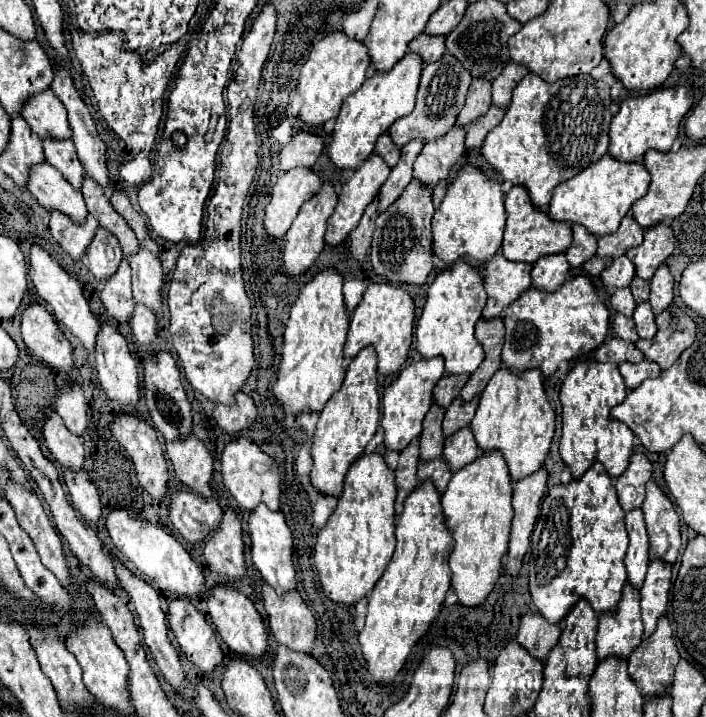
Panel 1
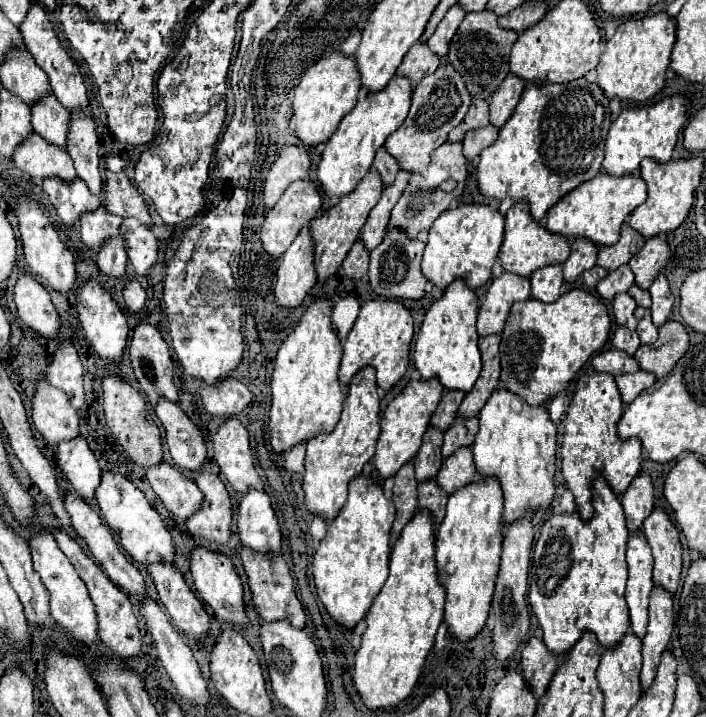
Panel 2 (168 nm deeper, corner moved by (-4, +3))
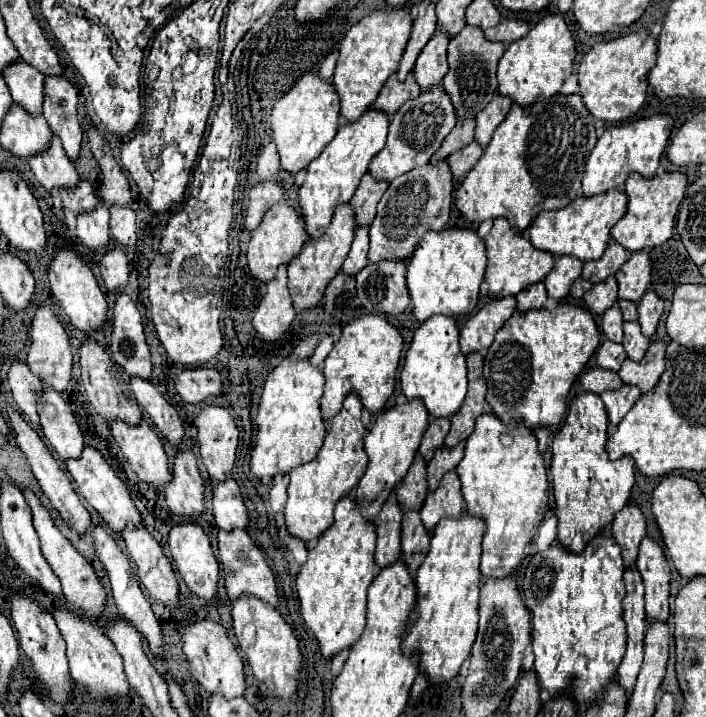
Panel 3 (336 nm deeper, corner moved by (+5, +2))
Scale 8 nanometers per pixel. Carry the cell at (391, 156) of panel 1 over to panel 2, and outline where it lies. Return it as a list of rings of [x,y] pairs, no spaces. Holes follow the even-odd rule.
[[[380,147],[378,153],[376,153],[376,159],[374,159],[374,169],[380,173],[380,179],[382,179],[384,187],[388,187],[396,179],[398,163],[392,157],[388,157],[388,151],[384,147]]]

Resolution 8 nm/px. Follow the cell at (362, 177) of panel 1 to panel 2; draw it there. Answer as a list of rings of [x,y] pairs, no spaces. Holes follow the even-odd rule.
[[[370,169],[368,177],[364,177],[360,181],[360,185],[346,197],[340,199],[338,205],[330,207],[320,219],[312,219],[310,221],[310,237],[314,243],[314,265],[316,265],[316,273],[318,273],[318,281],[324,283],[328,277],[332,277],[338,267],[342,265],[346,253],[350,251],[350,247],[358,241],[360,231],[368,219],[370,209],[378,203],[382,193],[382,183],[380,183],[380,175],[376,173],[376,169]]]

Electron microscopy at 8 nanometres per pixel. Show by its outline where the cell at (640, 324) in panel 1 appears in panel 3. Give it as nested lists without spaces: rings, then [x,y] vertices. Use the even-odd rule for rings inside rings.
[[[623,322],[623,330],[625,330],[623,346],[625,346],[627,356],[633,360],[641,360],[651,340],[641,334],[641,326],[637,322]]]

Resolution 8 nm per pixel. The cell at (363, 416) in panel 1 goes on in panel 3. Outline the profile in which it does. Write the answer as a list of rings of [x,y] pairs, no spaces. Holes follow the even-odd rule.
[[[349,392],[343,400],[343,408],[335,418],[331,418],[329,432],[325,436],[325,442],[321,450],[317,452],[317,458],[301,464],[291,470],[291,484],[289,484],[289,498],[285,504],[285,524],[289,534],[309,542],[313,538],[319,538],[331,524],[333,524],[333,506],[339,498],[343,498],[363,476],[363,470],[367,466],[367,454],[363,450],[363,438],[365,438],[365,426],[361,422],[361,398],[357,392]]]

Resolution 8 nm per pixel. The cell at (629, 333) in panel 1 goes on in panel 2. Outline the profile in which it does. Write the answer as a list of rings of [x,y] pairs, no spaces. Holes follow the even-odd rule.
[[[618,327],[616,333],[612,335],[612,347],[618,349],[618,351],[628,353],[632,357],[636,353],[636,349],[640,347],[640,339],[638,339],[638,335],[634,331]]]

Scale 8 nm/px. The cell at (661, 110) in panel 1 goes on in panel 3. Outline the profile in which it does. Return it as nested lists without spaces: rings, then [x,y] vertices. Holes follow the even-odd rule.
[[[653,114],[649,118],[639,118],[633,122],[609,124],[589,156],[583,178],[583,194],[595,196],[607,192],[609,188],[621,188],[631,172],[639,172],[645,178],[655,176],[671,128],[673,128],[673,118],[669,114]]]

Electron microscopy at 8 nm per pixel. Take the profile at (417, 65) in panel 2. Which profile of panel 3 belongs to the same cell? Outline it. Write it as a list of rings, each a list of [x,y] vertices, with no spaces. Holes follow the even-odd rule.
[[[413,72],[407,74],[405,82],[401,82],[397,78],[397,74],[393,74],[385,84],[383,90],[379,92],[379,98],[375,100],[373,108],[377,110],[385,110],[387,114],[393,114],[395,110],[399,110],[399,106],[411,98],[417,98],[421,92],[421,86],[417,84]]]

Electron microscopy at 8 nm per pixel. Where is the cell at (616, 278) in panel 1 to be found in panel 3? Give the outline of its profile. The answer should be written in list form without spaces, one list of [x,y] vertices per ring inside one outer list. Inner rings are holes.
[[[609,276],[605,282],[595,284],[591,290],[587,290],[587,294],[583,296],[585,306],[593,312],[593,314],[603,314],[613,302],[617,300],[617,278]]]

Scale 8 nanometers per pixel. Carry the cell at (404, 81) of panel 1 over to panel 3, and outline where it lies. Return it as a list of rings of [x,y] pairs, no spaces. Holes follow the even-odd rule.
[[[369,108],[355,122],[347,122],[339,128],[337,136],[323,148],[323,152],[307,166],[307,178],[299,188],[299,212],[305,218],[307,232],[311,238],[317,238],[327,230],[335,208],[343,202],[349,202],[353,192],[359,186],[361,174],[367,172],[371,158],[385,146],[389,126],[389,114],[383,110]]]

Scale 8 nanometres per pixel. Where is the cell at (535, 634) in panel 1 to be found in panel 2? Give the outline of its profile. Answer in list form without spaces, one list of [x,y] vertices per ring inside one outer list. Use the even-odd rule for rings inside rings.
[[[532,637],[526,643],[526,647],[522,651],[520,671],[522,671],[526,685],[536,695],[536,699],[540,699],[546,693],[550,679],[556,671],[556,663],[558,663],[558,657],[552,657],[552,653],[548,651],[548,647],[544,645],[542,639]]]

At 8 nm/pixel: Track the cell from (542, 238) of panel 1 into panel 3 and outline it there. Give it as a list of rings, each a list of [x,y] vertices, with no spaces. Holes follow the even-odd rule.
[[[495,218],[493,228],[487,234],[487,238],[485,238],[485,246],[487,246],[487,272],[485,272],[485,280],[489,284],[489,296],[491,298],[519,294],[529,284],[541,282],[553,268],[551,252],[535,248],[527,238],[523,238],[507,222],[507,218]]]

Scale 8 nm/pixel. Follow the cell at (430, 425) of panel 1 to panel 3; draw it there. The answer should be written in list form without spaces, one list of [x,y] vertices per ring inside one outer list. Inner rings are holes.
[[[417,452],[407,476],[397,488],[397,500],[403,510],[409,510],[409,508],[419,510],[425,496],[427,496],[427,462]]]

